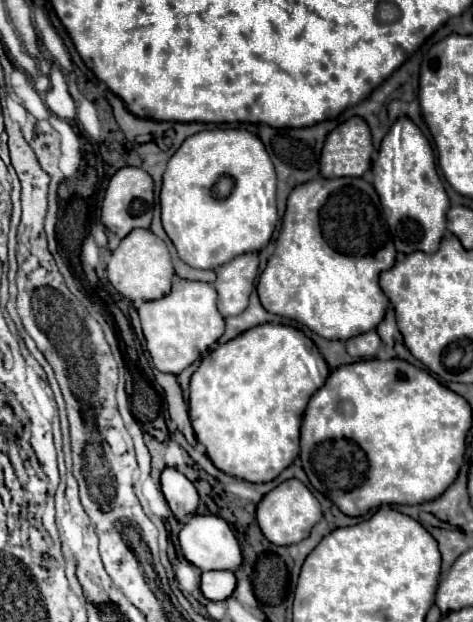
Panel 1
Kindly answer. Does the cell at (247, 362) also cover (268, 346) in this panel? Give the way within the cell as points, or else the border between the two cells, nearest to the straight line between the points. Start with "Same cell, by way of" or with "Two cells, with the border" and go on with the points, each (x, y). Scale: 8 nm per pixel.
Same cell, by way of (255, 351)

